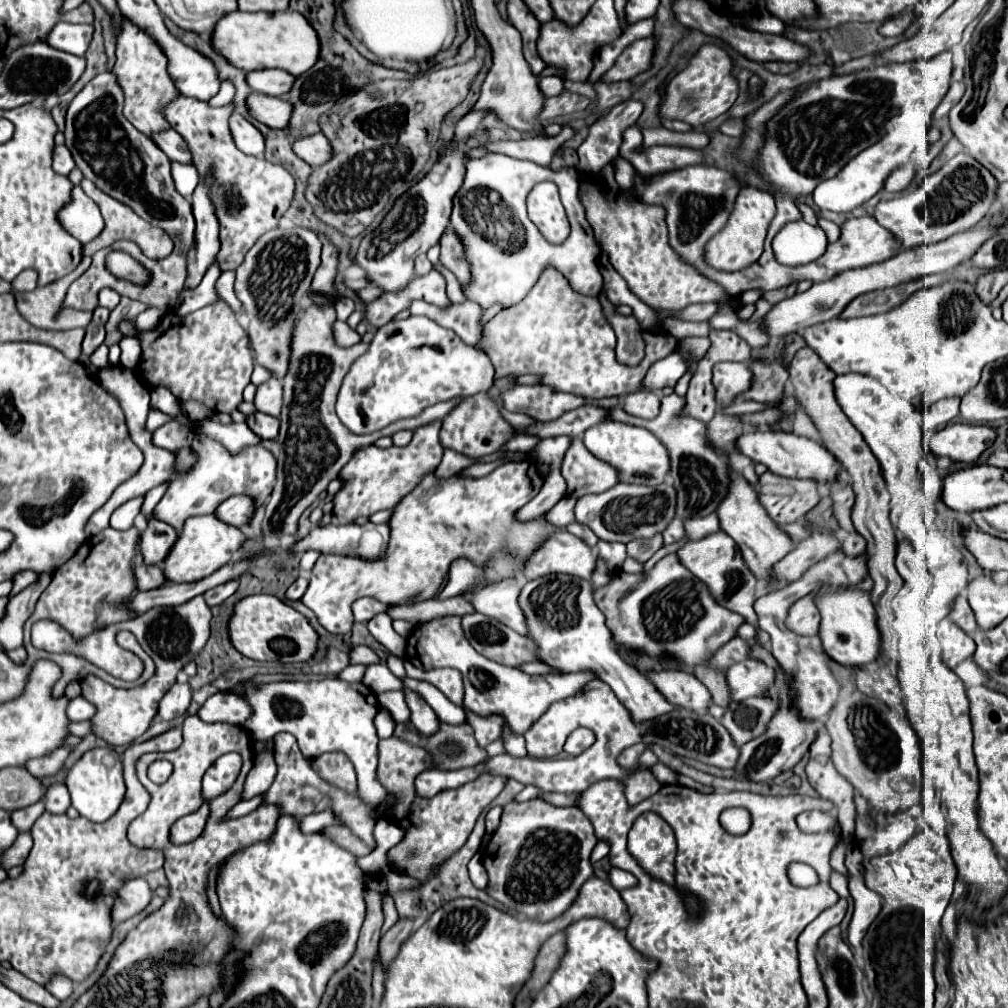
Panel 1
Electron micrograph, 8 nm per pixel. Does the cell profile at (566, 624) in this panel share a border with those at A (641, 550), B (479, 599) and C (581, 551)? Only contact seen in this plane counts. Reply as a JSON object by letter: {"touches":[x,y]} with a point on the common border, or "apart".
{"A":"apart","B":{"touches":[521,610]},"C":{"touches":[558,573]}}

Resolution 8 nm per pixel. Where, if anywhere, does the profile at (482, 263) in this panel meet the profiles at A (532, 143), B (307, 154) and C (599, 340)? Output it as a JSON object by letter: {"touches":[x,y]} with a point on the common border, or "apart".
{"A":{"touches":[519,158]},"B":"apart","C":{"touches":[566,280]}}

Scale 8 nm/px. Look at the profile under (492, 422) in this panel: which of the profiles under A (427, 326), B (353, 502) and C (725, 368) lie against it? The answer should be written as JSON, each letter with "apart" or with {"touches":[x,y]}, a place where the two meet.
{"A":{"touches":[476,393]},"B":{"touches":[439,435]},"C":"apart"}

